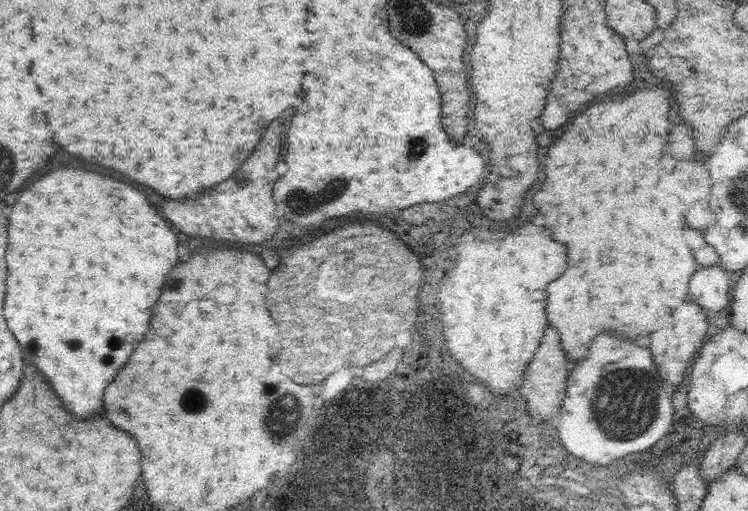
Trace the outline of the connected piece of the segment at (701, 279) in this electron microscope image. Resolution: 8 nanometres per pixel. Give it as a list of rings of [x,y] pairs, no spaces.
[[[720,265],[702,266],[690,278],[692,298],[709,315],[720,312],[728,304],[729,292],[726,270]]]

